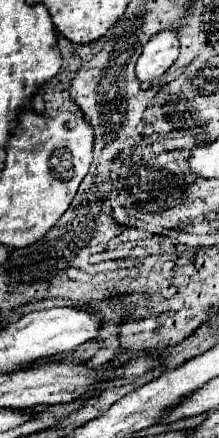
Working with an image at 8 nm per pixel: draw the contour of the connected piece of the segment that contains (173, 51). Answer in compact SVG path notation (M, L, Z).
M161 31L151 41L145 45L139 61L137 61L137 79L139 83L147 81L151 83L153 79L161 77L177 59L179 55L179 37L177 33Z

